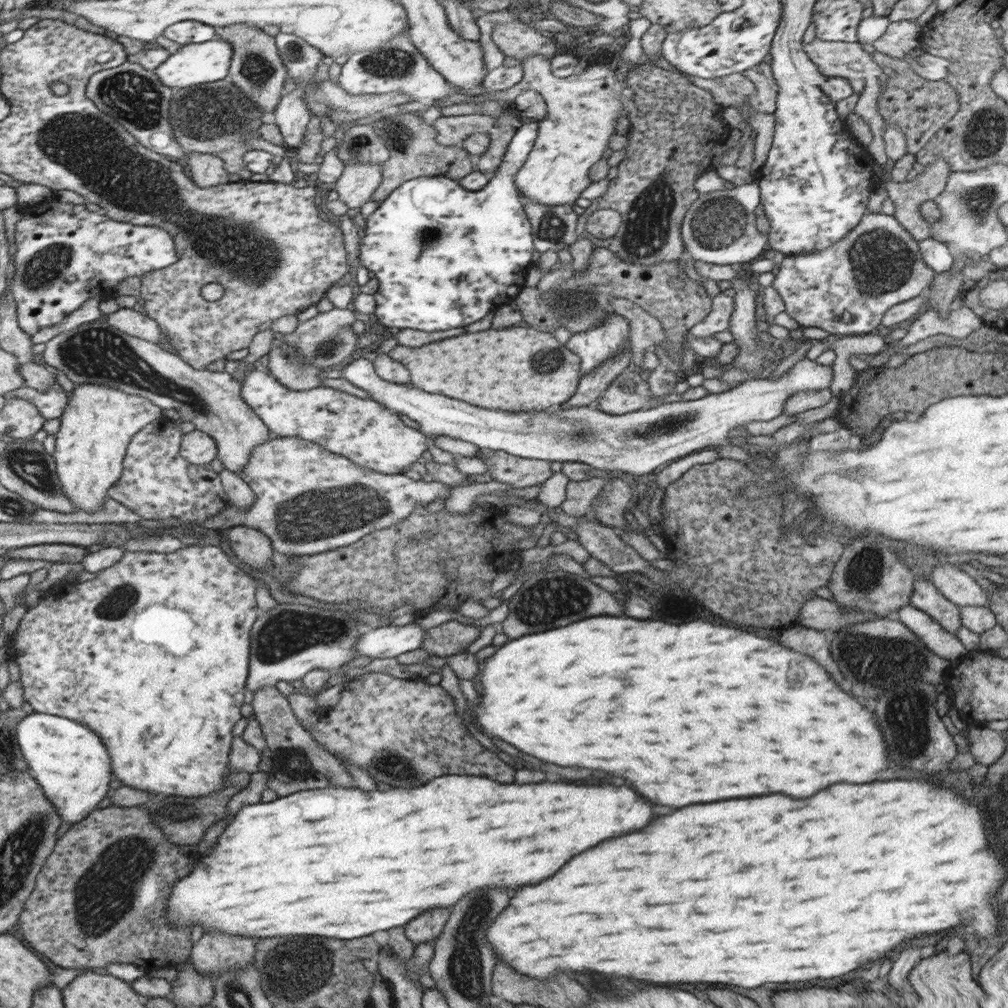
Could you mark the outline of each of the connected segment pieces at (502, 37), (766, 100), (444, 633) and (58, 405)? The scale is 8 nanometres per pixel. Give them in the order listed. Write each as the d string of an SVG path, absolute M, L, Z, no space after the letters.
M519 19L510 23L494 24L492 40L504 56L512 56L520 62L528 55L541 54L548 59L556 56L556 44L550 35L526 25Z
M769 59L754 64L752 68L744 70L743 74L754 82L756 92L749 95L752 110L760 113L774 113L778 98L779 87L773 78Z
M456 620L446 621L426 632L423 648L429 654L447 657L460 653L480 636L480 630Z
M57 382L46 393L24 388L8 393L5 397L6 400L11 400L12 398L29 400L31 404L34 403L34 406L38 407L46 420L60 418L66 404L68 404L67 395Z

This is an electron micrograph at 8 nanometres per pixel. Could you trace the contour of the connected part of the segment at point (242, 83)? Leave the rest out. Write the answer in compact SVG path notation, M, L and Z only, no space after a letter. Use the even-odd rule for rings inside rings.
M234 23L223 26L222 32L216 34L216 37L230 42L234 48L233 60L229 68L229 80L241 87L241 90L254 100L262 114L272 112L286 91L288 74L286 66L282 63L282 57L279 55L275 36L264 33L262 29L252 24Z

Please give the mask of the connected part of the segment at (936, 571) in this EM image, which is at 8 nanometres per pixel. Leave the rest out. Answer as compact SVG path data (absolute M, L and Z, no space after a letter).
M943 563L932 570L931 581L949 602L959 607L983 606L990 608L986 591L970 574L954 564Z

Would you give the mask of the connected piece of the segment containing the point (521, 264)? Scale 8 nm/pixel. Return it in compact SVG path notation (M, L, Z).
M530 121L518 128L506 148L504 160L482 190L466 190L459 181L445 176L413 178L392 191L363 221L365 236L361 239L359 259L361 266L372 270L379 282L379 288L373 295L376 302L374 313L380 323L401 330L448 330L478 322L496 306L518 296L532 266L535 246L515 176L534 147L538 128L539 121Z

